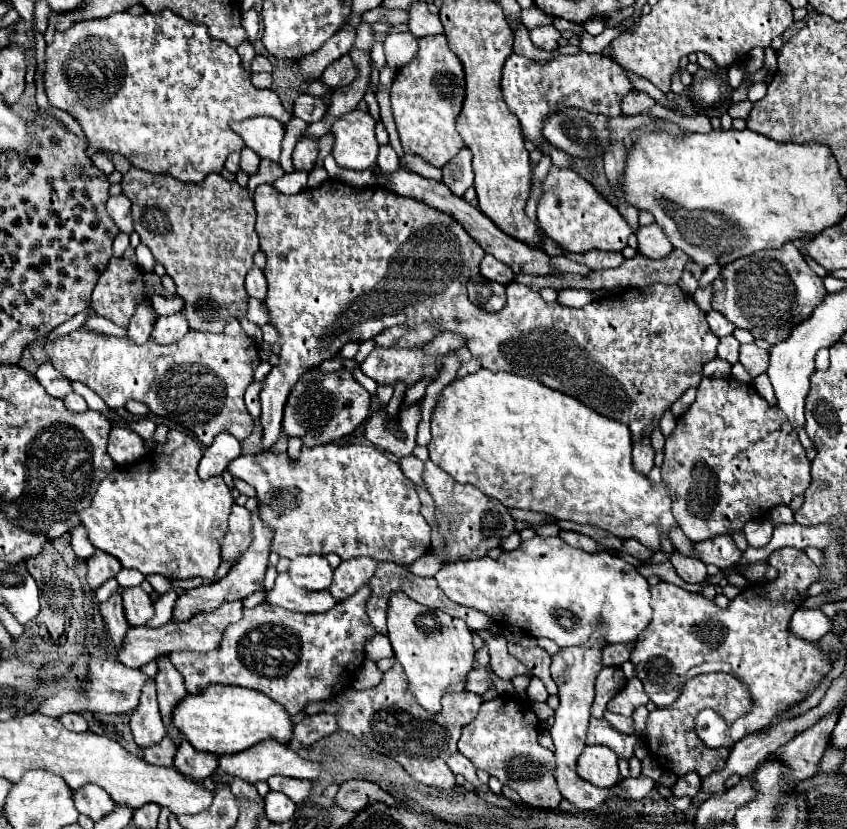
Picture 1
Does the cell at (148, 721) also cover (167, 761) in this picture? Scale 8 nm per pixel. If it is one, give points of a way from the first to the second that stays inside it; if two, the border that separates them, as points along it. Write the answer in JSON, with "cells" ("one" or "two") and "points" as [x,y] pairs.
{"cells":"two","points":[[142,750],[152,747],[153,745],[158,745],[166,736],[168,736]]}

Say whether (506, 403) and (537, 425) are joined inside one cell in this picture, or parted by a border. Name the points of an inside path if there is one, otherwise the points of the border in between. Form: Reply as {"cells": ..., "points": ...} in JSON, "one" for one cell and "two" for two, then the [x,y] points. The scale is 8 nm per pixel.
{"cells":"one","points":[[538,422]]}

